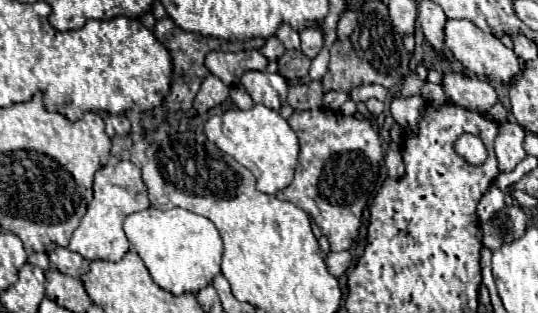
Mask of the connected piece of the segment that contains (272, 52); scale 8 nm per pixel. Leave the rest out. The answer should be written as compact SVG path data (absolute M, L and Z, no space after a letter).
M272 36L272 38L268 38L268 40L264 42L262 48L258 48L258 52L262 52L268 60L278 60L286 50L284 50L284 46L280 44L280 40L278 40L276 36Z

